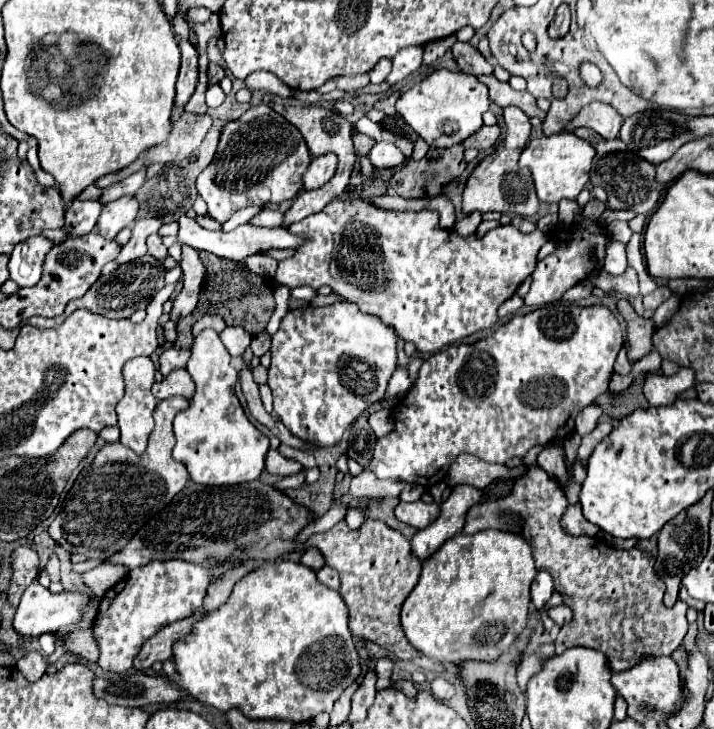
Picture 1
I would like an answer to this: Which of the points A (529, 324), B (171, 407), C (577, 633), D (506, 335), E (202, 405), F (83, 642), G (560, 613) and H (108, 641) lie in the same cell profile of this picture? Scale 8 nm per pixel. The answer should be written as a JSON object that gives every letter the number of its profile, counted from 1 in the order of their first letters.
{"A":1,"B":2,"C":3,"D":1,"E":4,"F":5,"G":6,"H":7}

